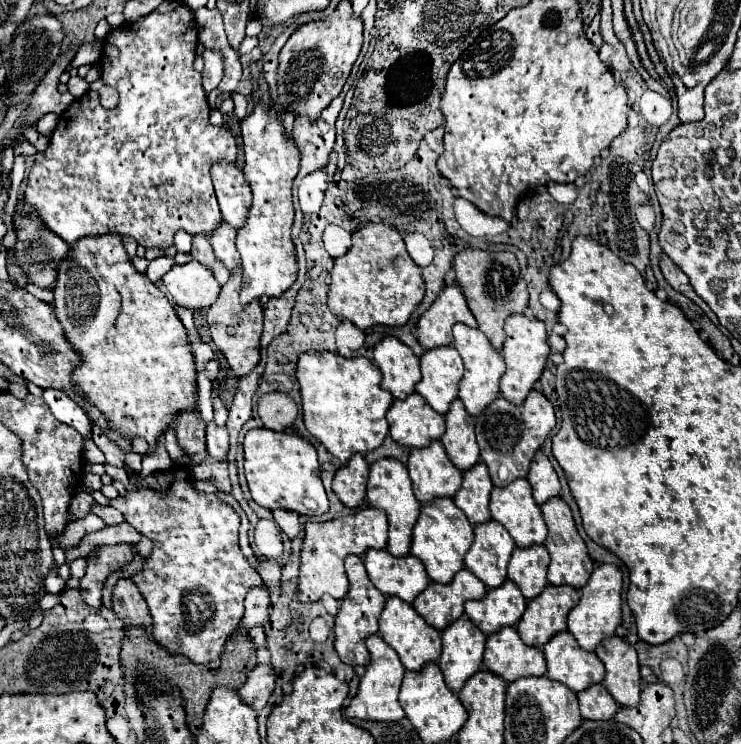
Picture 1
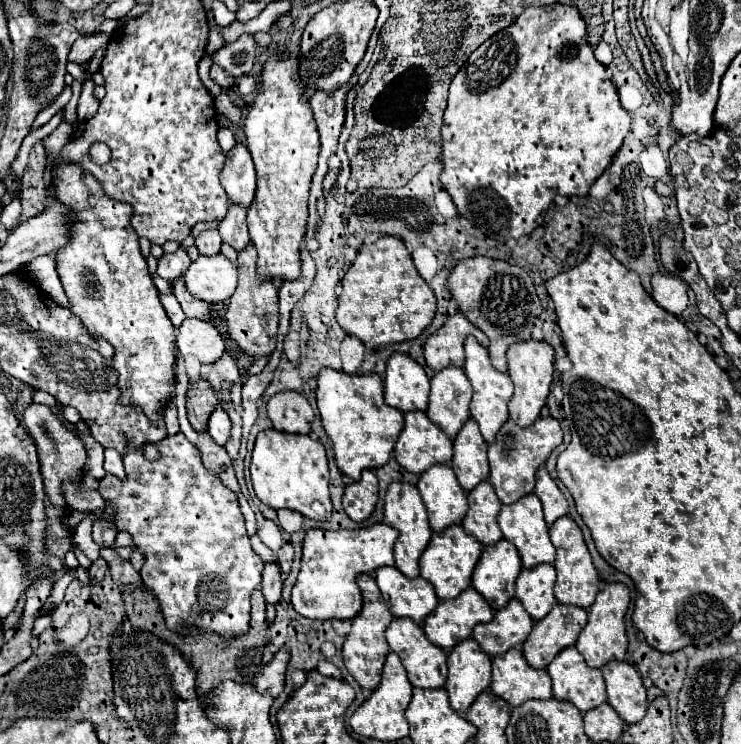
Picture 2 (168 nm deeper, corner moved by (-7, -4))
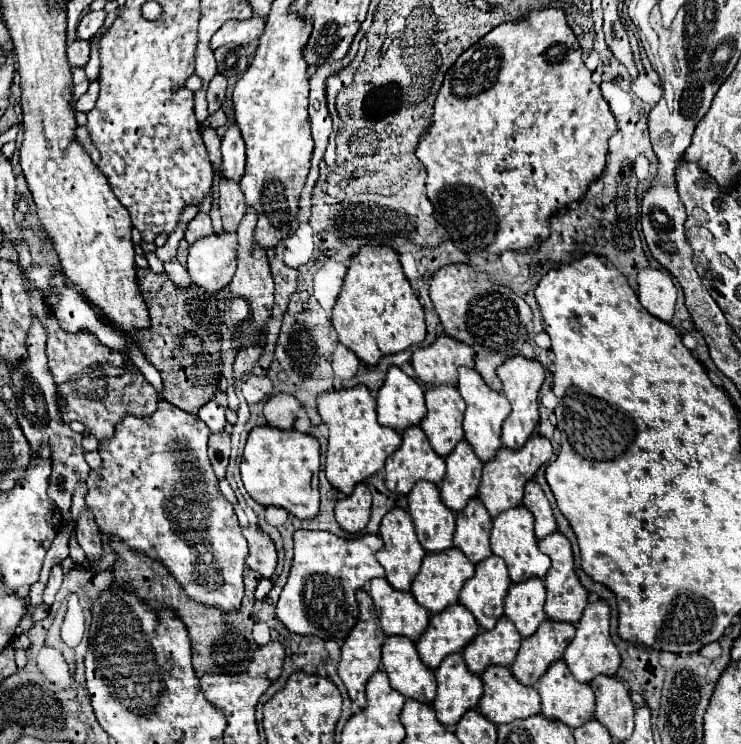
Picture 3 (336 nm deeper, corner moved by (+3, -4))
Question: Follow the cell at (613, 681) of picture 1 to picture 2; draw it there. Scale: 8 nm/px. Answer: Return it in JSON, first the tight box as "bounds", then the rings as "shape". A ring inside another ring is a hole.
{"bounds":[601,661,647,723],"shape":[[[611,661],[601,667],[607,683],[607,701],[625,723],[637,723],[645,717],[647,695],[645,685],[629,661]]]}

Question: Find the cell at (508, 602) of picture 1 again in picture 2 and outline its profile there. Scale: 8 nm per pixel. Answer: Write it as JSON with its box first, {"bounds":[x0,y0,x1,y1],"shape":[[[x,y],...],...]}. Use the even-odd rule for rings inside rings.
{"bounds":[473,599,533,655],"shape":[[[517,599],[499,611],[495,611],[491,623],[479,623],[473,629],[473,639],[479,641],[487,655],[505,653],[511,647],[519,647],[533,629],[533,619],[527,615]]]}

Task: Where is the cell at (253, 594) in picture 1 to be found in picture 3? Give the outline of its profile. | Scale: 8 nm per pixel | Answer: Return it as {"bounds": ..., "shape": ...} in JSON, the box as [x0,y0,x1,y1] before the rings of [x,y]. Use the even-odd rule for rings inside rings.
{"bounds":[243,527,277,577],"shape":[[[245,527],[243,535],[249,543],[249,555],[247,555],[247,565],[255,569],[261,577],[271,577],[277,565],[277,549],[275,543],[271,541],[269,535],[265,535],[261,529]]]}

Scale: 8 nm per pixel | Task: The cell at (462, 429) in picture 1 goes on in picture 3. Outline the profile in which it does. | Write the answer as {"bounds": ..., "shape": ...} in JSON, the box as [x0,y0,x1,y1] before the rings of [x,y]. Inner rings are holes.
{"bounds":[439,441,483,513],"shape":[[[461,441],[449,457],[445,457],[445,463],[447,475],[439,487],[441,499],[453,513],[459,513],[469,499],[477,497],[483,463],[465,441]]]}

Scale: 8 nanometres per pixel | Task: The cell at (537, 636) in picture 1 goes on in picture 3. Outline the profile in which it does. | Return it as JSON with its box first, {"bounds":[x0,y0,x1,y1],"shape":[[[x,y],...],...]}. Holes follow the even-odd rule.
{"bounds":[511,621,575,685],"shape":[[[545,621],[535,635],[523,639],[519,655],[511,665],[513,677],[523,685],[535,685],[551,663],[559,661],[569,641],[573,641],[575,627],[571,623]]]}

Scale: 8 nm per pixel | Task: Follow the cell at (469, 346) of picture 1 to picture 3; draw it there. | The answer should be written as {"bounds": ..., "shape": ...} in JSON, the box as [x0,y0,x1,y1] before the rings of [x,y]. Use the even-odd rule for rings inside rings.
{"bounds":[457,367,511,461],"shape":[[[459,367],[459,385],[457,385],[463,401],[467,403],[465,419],[463,419],[463,429],[465,429],[465,441],[471,445],[473,453],[483,461],[493,461],[497,457],[497,451],[501,449],[501,427],[503,421],[511,413],[511,405],[503,393],[497,393],[485,385],[481,375],[475,369]]]}

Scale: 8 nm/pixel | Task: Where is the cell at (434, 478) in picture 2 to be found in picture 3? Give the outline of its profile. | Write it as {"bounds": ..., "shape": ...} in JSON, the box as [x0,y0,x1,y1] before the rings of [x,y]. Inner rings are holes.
{"bounds":[409,481,455,553],"shape":[[[419,481],[413,487],[409,493],[409,515],[417,539],[427,553],[439,553],[453,547],[455,513],[443,505],[437,485]]]}

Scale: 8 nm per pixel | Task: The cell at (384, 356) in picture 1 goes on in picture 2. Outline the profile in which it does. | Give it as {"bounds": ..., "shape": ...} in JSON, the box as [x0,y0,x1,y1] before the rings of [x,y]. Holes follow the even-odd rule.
{"bounds":[385,353,429,411],"shape":[[[393,353],[385,371],[385,403],[399,411],[425,411],[429,377],[425,369],[405,353]]]}

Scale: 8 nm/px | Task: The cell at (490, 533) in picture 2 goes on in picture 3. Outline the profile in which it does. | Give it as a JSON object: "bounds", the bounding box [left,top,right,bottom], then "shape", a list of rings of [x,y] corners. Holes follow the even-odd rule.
{"bounds":[453,499,493,563],"shape":[[[471,499],[467,507],[457,515],[457,531],[453,545],[465,553],[471,563],[481,563],[491,555],[489,533],[493,521],[479,499]]]}

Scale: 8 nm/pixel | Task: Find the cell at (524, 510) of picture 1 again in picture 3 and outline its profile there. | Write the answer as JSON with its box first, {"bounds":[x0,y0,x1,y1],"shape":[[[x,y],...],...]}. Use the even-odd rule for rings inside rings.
{"bounds":[491,505,551,583],"shape":[[[523,505],[509,509],[509,511],[503,511],[499,517],[493,519],[491,551],[505,561],[505,565],[509,569],[509,577],[511,577],[513,583],[521,583],[521,581],[531,579],[531,577],[541,579],[551,567],[551,559],[547,555],[543,555],[537,547],[537,539],[535,539],[535,533],[533,533],[533,521],[535,519],[533,519],[531,511],[525,509]]]}

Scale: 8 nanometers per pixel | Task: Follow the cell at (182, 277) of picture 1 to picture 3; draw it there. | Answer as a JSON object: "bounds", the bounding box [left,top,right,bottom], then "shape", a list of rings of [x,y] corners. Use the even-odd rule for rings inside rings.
{"bounds":[187,231,237,293],"shape":[[[223,231],[221,235],[207,235],[189,247],[187,271],[191,281],[207,293],[227,287],[237,267],[237,233]]]}

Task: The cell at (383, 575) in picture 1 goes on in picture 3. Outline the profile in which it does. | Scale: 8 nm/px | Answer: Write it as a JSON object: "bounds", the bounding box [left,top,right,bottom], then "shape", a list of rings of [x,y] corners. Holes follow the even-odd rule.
{"bounds":[369,579,429,641],"shape":[[[373,579],[369,595],[379,613],[379,625],[385,635],[401,635],[411,641],[419,639],[429,625],[429,611],[425,611],[411,593],[401,593],[389,587],[385,579]]]}

